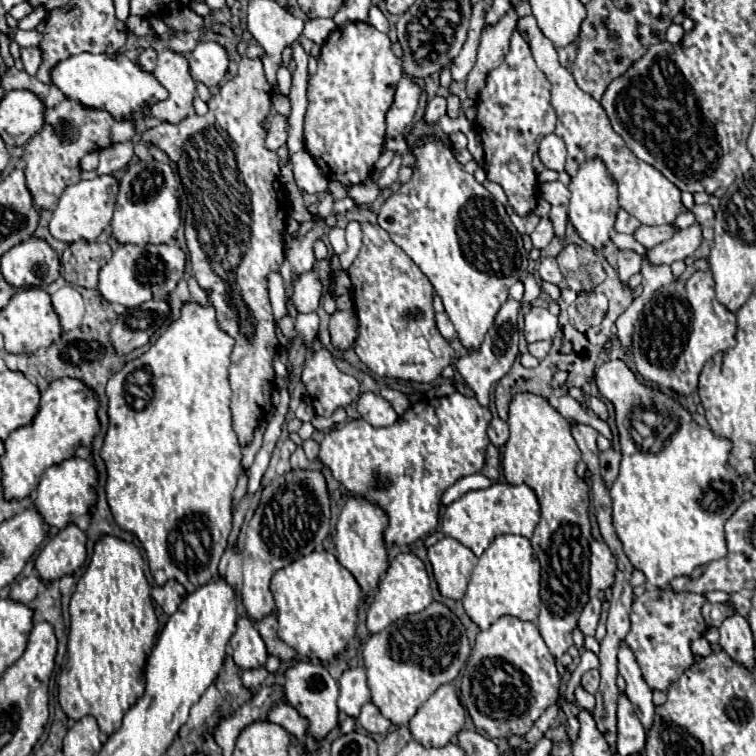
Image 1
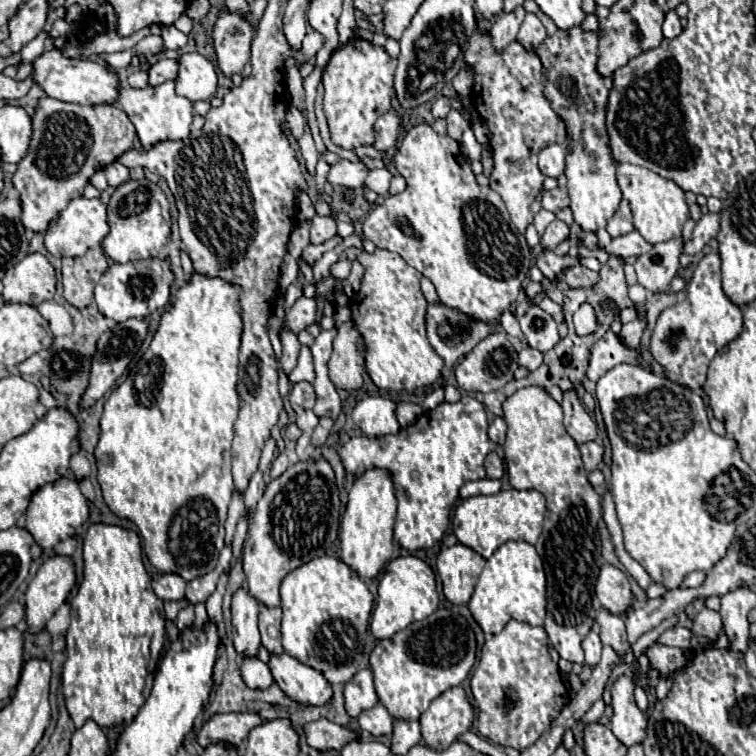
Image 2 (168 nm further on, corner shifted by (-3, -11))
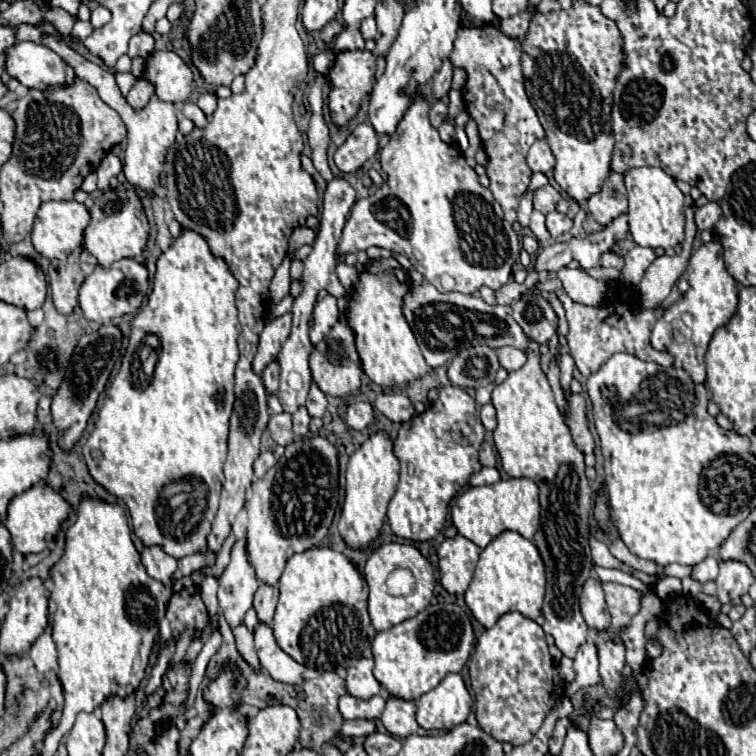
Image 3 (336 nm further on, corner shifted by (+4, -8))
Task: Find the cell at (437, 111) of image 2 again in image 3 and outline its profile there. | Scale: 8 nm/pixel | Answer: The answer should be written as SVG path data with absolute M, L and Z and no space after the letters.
M445 58L439 72L433 76L433 94L437 100L447 96L447 92L451 88L451 74L453 74L453 64L449 58Z

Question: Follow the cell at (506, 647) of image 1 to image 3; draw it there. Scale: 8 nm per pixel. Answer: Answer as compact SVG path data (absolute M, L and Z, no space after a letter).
M521 612L503 614L493 628L485 630L479 636L475 652L469 658L469 676L471 686L475 690L475 716L479 726L485 732L489 732L495 740L511 742L513 746L527 744L533 738L533 734L541 728L547 712L563 696L563 680L559 678L559 672L547 650L545 632L537 622L525 618Z

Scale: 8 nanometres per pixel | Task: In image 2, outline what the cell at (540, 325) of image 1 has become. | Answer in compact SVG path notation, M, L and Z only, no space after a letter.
M532 305L528 309L528 313L524 317L520 317L518 321L520 321L522 333L532 349L546 353L560 341L554 319L548 313L544 313L538 305Z

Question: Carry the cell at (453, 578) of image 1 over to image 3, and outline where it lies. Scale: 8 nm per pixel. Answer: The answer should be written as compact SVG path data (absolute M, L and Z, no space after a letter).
M461 534L447 538L439 546L437 556L439 556L441 584L449 594L463 594L467 590L479 554L481 548Z

